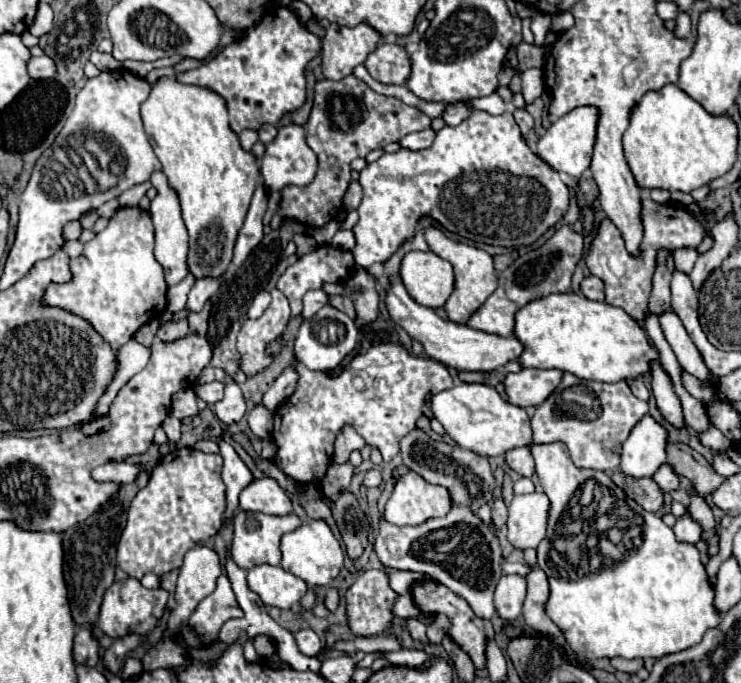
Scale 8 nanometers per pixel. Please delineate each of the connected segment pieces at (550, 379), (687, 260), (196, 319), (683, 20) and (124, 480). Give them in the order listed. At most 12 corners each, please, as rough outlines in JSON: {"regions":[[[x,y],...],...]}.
{"regions":[[[527,368],[507,374],[507,402],[539,406],[559,386],[563,372]],[[697,248],[673,252],[675,268],[689,274],[699,258]],[[211,300],[201,312],[189,314],[191,330],[207,332],[211,314]],[[679,14],[675,22],[675,36],[681,40],[691,34],[689,14]],[[111,462],[95,468],[93,478],[131,484],[139,478],[137,464]]]}

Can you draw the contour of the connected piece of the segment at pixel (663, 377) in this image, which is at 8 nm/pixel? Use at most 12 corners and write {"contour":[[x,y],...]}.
{"contour":[[653,362],[653,396],[661,414],[685,426],[679,398],[659,362]]}

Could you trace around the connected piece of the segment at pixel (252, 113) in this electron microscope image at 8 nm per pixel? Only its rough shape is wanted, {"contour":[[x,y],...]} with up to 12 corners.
{"contour":[[267,10],[239,42],[177,80],[217,90],[233,130],[305,102],[319,40]]}

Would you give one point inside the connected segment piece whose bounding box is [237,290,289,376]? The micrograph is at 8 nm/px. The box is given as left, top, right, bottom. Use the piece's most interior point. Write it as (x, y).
(256, 334)

